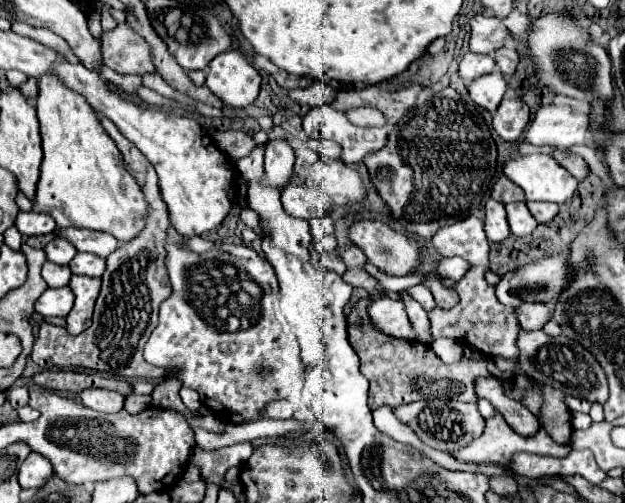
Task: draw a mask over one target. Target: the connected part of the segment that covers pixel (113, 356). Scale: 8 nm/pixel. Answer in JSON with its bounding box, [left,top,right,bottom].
[31,116,171,380]

